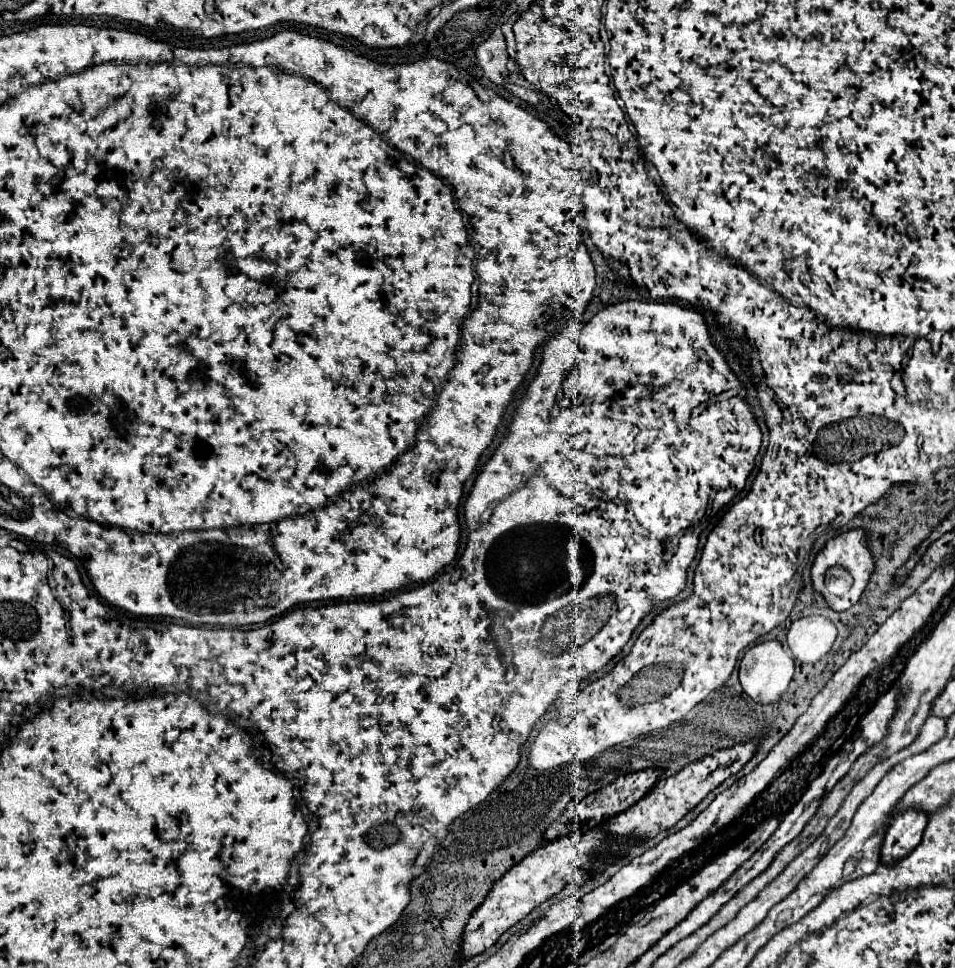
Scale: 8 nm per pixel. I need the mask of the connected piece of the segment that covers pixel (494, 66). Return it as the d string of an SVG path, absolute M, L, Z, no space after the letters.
M495 25L491 37L475 49L475 57L484 75L487 75L493 83L501 85L501 65L505 65L505 61L509 59L501 25Z

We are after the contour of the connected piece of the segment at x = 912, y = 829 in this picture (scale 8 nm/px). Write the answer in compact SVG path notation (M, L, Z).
M915 809L899 813L885 831L881 845L881 863L893 865L895 861L911 853L911 849L919 845L925 825L927 825L925 813L919 813Z

